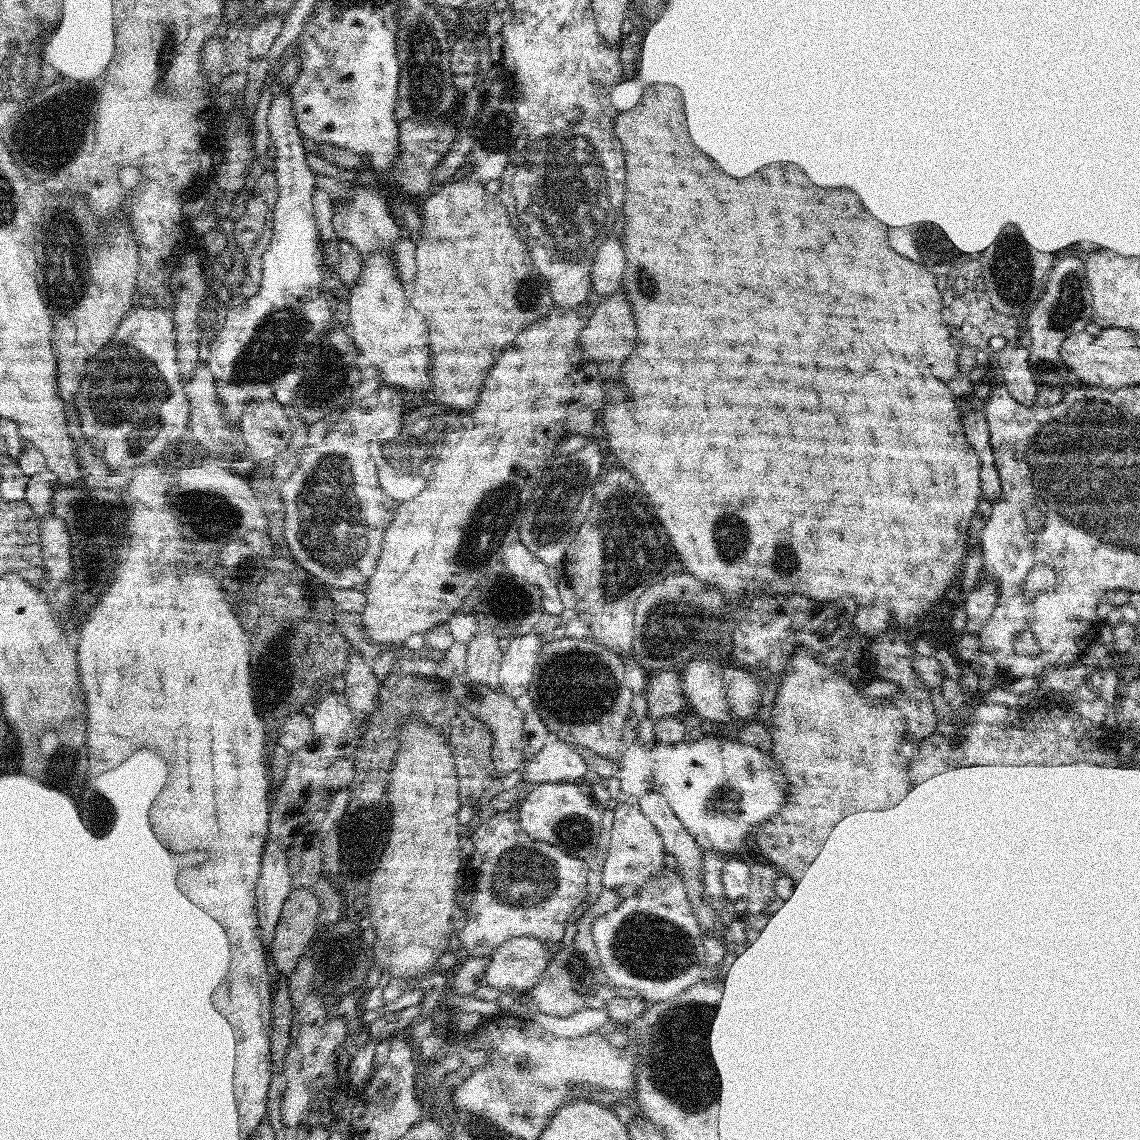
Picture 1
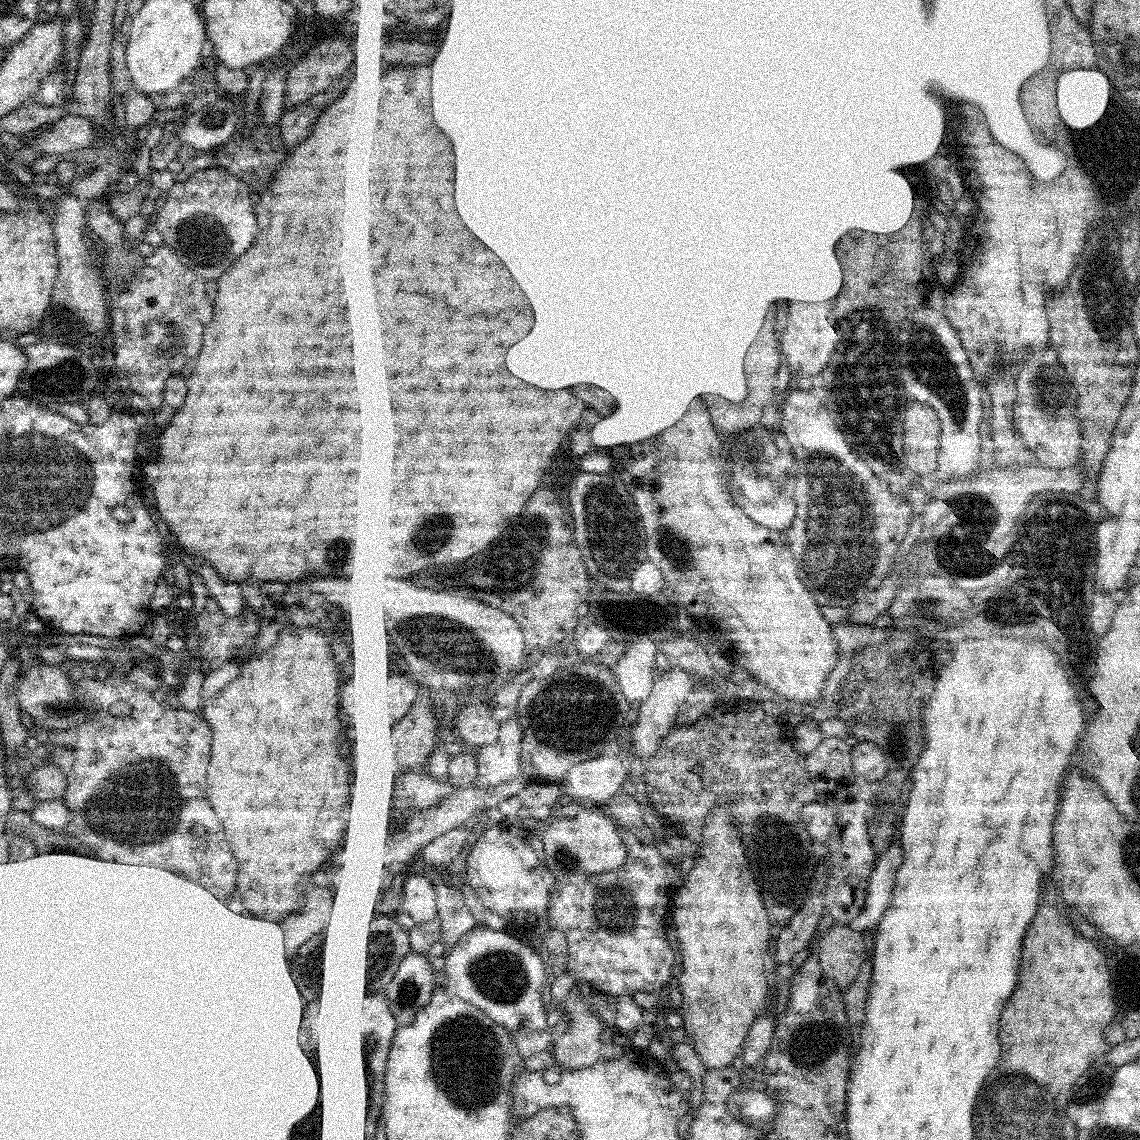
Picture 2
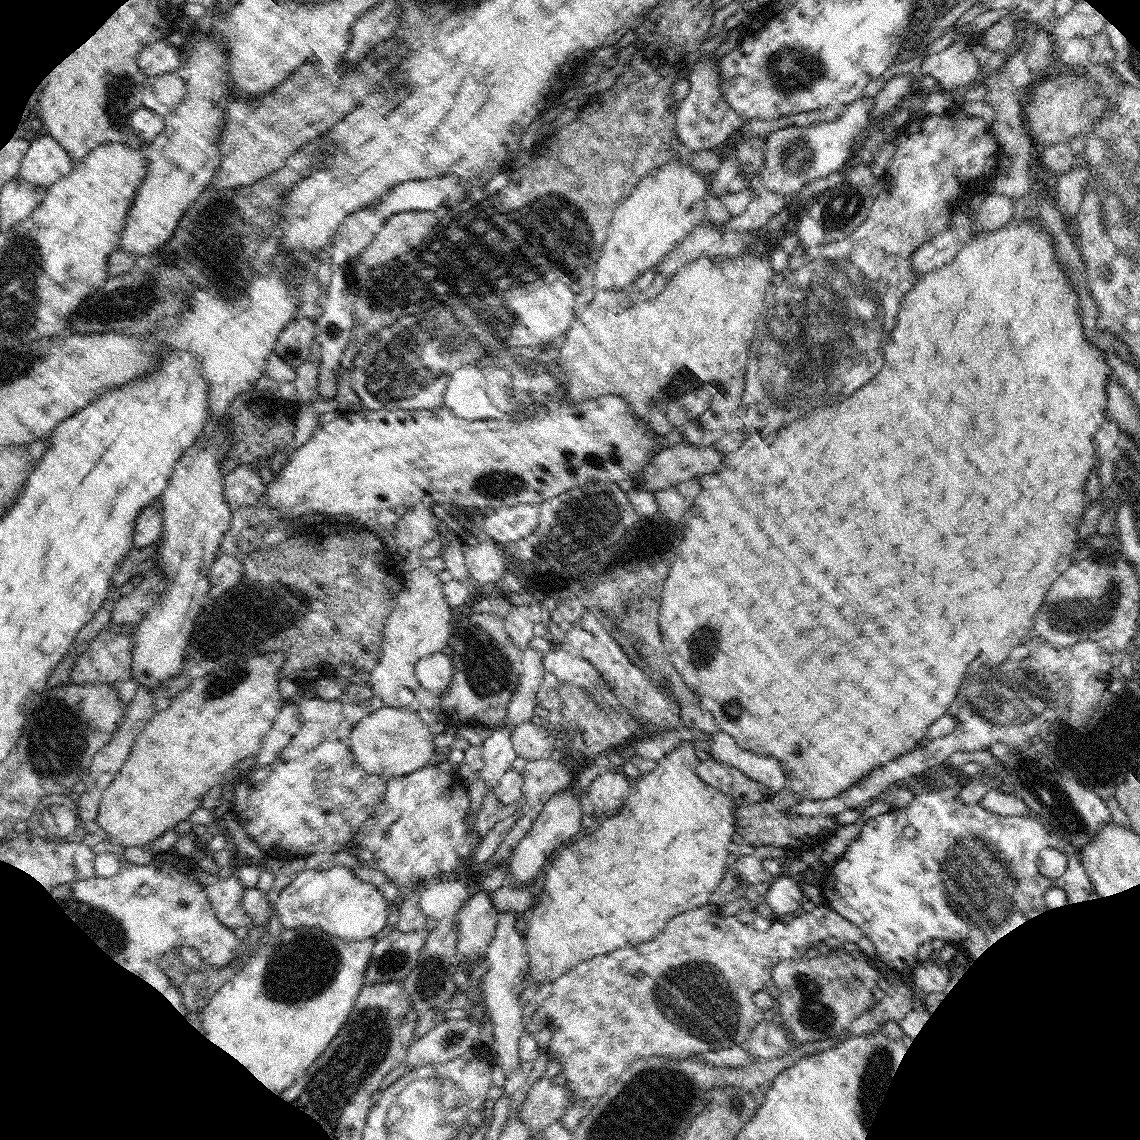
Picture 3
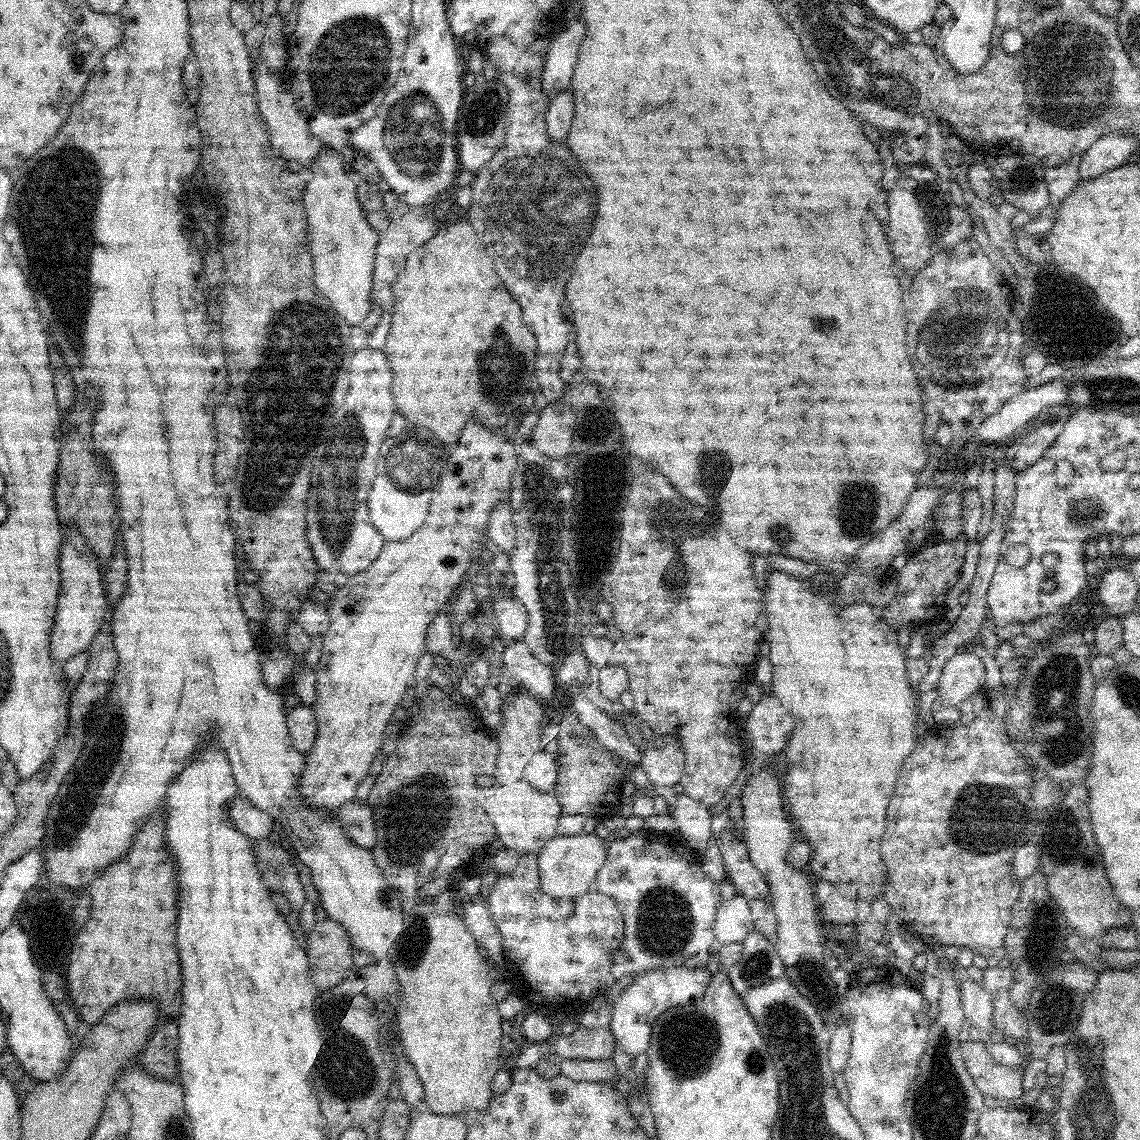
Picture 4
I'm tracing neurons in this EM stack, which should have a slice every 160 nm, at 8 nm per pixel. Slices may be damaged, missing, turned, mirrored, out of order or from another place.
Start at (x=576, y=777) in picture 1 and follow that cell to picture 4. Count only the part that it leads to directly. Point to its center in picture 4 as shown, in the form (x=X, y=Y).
(x=539, y=771)

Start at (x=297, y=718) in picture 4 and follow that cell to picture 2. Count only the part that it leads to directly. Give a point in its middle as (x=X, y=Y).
(x=870, y=762)

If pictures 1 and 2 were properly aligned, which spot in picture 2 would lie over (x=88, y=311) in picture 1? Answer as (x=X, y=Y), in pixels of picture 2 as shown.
(x=1092, y=308)

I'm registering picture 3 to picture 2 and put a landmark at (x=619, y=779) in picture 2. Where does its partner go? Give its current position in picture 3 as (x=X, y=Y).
(x=420, y=661)

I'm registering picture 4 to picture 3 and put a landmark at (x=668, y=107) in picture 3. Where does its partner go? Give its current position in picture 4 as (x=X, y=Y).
(x=284, y=173)

